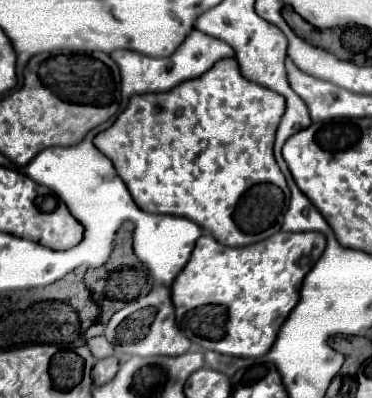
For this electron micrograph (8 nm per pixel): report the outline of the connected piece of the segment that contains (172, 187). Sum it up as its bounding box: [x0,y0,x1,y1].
[94,59,288,247]

